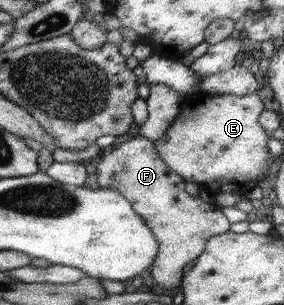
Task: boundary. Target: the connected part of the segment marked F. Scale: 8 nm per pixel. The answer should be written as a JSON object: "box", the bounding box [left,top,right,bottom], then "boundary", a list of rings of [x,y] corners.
{"box":[95,136,229,289],"boundary":[[[136,136],[124,143],[113,146],[112,150],[100,158],[95,166],[97,175],[96,182],[98,188],[112,188],[124,196],[128,201],[132,211],[136,212],[144,220],[146,226],[156,239],[156,257],[150,265],[149,275],[152,278],[152,284],[156,284],[164,289],[179,289],[181,287],[181,278],[183,277],[182,268],[186,263],[194,261],[204,249],[206,240],[213,235],[220,235],[228,231],[229,221],[224,217],[220,208],[215,204],[208,204],[200,198],[194,198],[184,192],[184,181],[176,175],[158,156],[154,144],[144,137]]]}

